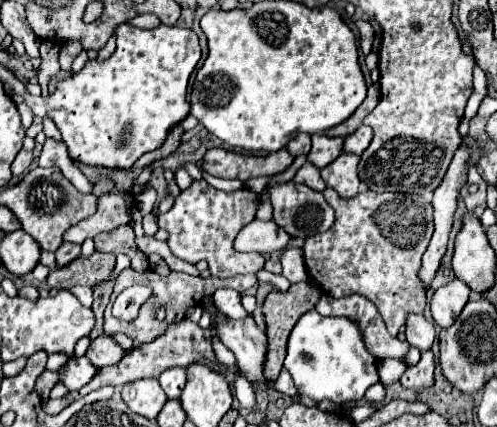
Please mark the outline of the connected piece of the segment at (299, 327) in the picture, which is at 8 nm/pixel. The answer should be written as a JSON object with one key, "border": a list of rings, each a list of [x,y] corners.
{"border":[[[315,309],[301,315],[289,335],[289,347],[285,357],[285,369],[291,373],[299,393],[317,399],[343,405],[359,401],[365,391],[379,381],[377,359],[363,347],[361,331],[345,317],[323,317]]]}

